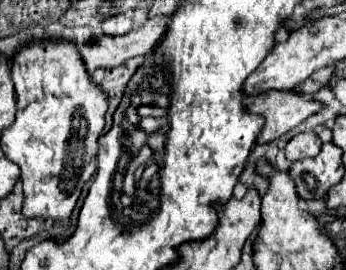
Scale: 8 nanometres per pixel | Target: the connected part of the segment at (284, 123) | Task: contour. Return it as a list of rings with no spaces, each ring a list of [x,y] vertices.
[[[268,90],[268,94],[258,94],[248,104],[250,112],[262,114],[266,118],[266,124],[256,142],[264,144],[280,138],[282,134],[290,132],[290,128],[314,116],[322,108],[322,102],[294,90]]]

